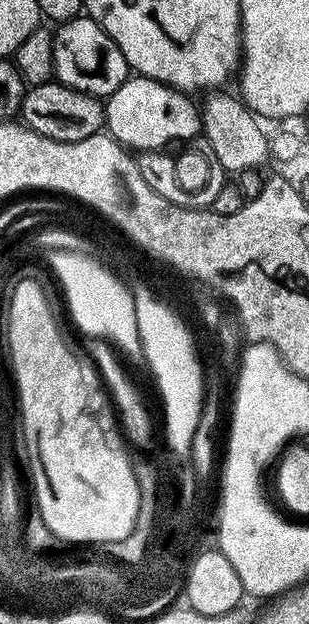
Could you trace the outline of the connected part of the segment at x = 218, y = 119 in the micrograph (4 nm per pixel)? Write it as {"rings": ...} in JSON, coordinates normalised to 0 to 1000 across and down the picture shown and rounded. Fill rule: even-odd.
{"rings":[[[709,143],[709,144],[689,144],[689,146],[670,147],[657,154],[657,155],[663,155],[660,162],[650,160],[650,165],[647,165],[650,202],[654,202],[654,213],[657,213],[660,223],[680,229],[680,236],[686,236],[693,240],[693,248],[699,248],[706,253],[706,258],[712,261],[718,261],[728,276],[773,277],[773,276],[790,274],[790,272],[841,271],[841,269],[848,269],[845,266],[861,258],[871,260],[871,255],[877,253],[877,245],[874,245],[874,236],[867,231],[867,223],[864,223],[861,216],[848,216],[848,212],[841,208],[841,200],[835,197],[838,189],[828,188],[828,184],[816,179],[816,176],[806,175],[803,170],[790,167],[786,160],[773,154],[764,154],[761,151],[754,151],[754,154],[751,154],[751,152],[744,152],[738,149],[725,149],[725,147],[738,147],[738,146]]]}

